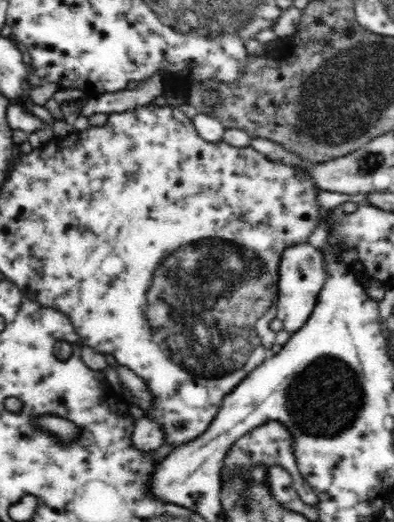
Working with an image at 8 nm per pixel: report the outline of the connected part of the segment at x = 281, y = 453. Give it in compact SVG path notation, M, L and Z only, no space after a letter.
M267 421L265 424L254 428L249 434L243 435L235 441L229 452L223 460L221 468L221 484L223 481L230 479L233 475L244 473L255 465L282 466L287 472L290 472L294 480L294 488L299 493L301 500L305 503L315 506L318 503L317 495L311 488L310 484L301 476L299 472L296 456L294 455L294 438L291 433L279 421Z

